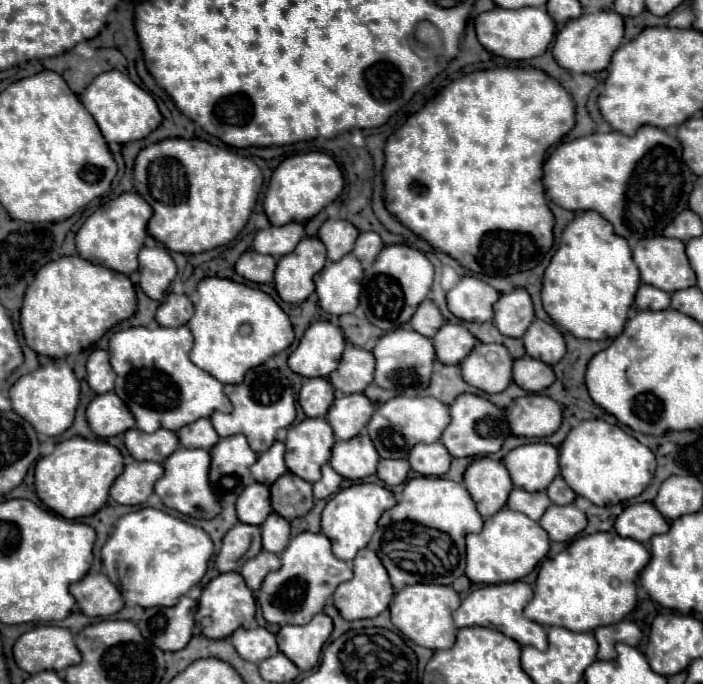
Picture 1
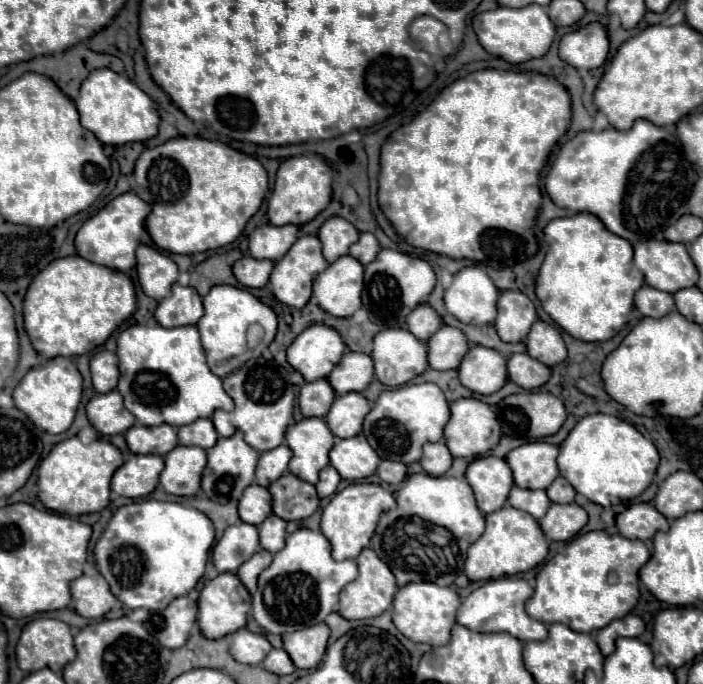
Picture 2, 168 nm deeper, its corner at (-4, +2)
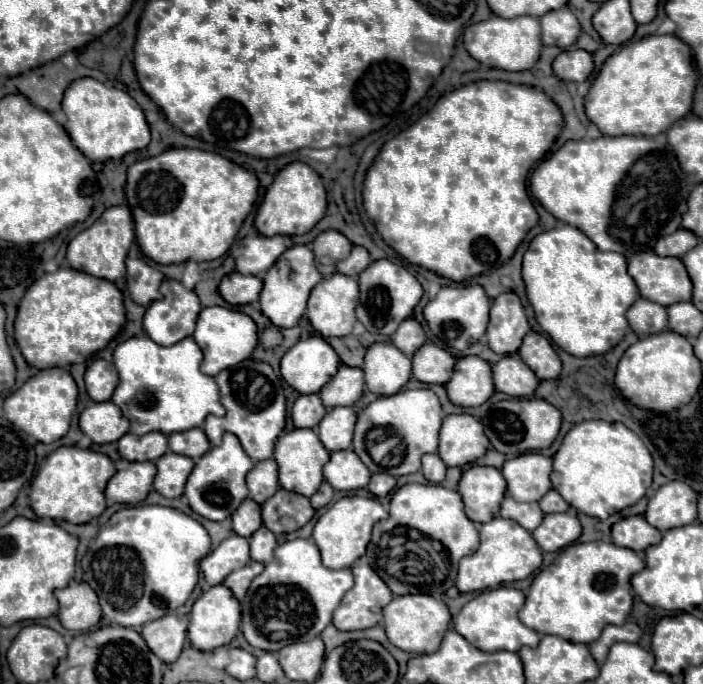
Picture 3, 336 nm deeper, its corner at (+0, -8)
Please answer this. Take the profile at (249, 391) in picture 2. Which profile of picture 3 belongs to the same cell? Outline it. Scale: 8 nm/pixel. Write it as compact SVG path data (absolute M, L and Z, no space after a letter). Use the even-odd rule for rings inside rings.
M245 360L239 366L221 370L215 376L215 382L219 386L221 404L225 406L227 414L223 418L209 416L205 418L205 434L213 446L221 444L221 436L225 432L231 432L239 438L243 450L253 462L267 460L273 456L275 440L283 432L285 426L285 414L287 414L287 402L283 394L281 378L275 376L273 368L261 360Z

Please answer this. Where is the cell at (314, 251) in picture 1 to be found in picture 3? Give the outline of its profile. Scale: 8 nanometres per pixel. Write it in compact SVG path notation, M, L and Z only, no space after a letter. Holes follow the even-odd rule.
M293 246L291 250L287 250L281 260L277 262L277 266L273 266L273 270L269 270L263 278L263 290L261 290L261 310L263 314L279 328L291 328L299 322L299 318L303 316L305 308L307 308L307 298L311 288L321 280L319 270L313 266L311 260L311 250L307 246Z

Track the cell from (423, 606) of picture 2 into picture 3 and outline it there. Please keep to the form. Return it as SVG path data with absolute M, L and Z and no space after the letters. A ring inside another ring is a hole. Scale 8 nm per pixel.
M407 594L395 596L383 610L385 630L389 642L397 648L413 654L433 654L439 650L443 634L451 626L451 612L443 600L433 598L431 594Z

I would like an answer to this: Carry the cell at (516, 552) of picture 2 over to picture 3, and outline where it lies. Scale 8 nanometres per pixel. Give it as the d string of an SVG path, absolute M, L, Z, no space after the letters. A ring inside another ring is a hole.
M497 516L493 518L493 522L487 522L479 528L479 536L481 544L477 552L461 558L459 562L459 576L455 582L459 592L479 592L487 588L497 588L497 584L523 580L541 568L541 548L533 540L531 532L527 532L517 522Z

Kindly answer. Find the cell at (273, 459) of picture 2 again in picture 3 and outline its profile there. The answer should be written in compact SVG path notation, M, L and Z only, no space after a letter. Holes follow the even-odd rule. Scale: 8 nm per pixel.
M273 458L257 462L247 476L247 486L249 486L249 492L251 492L249 496L257 504L263 504L267 498L271 498L279 488L277 462Z

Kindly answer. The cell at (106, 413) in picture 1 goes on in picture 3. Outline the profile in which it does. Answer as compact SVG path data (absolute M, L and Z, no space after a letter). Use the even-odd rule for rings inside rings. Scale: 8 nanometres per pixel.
M111 400L91 404L81 412L79 426L95 444L115 442L129 432L129 420L113 406Z

